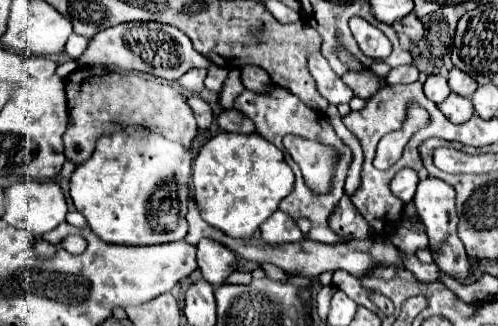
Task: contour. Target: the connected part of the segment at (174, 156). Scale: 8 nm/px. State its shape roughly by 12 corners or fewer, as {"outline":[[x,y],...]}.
{"outline":[[100,136],[70,196],[110,244],[182,240],[192,148]]}

